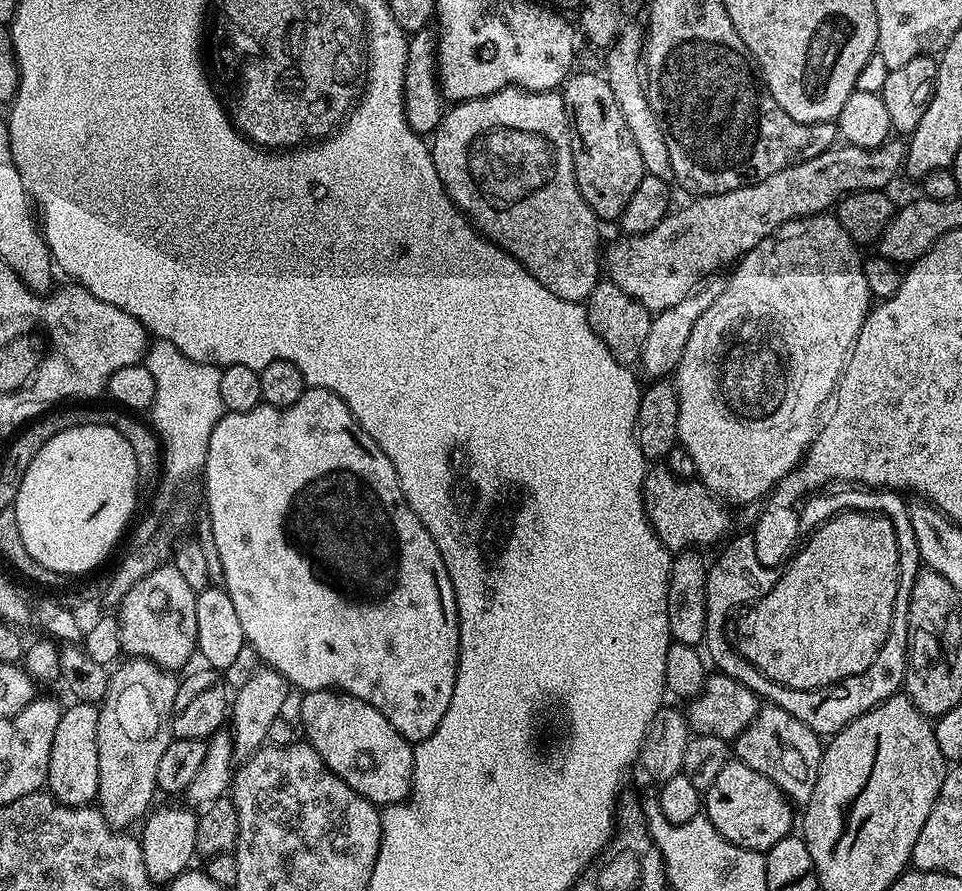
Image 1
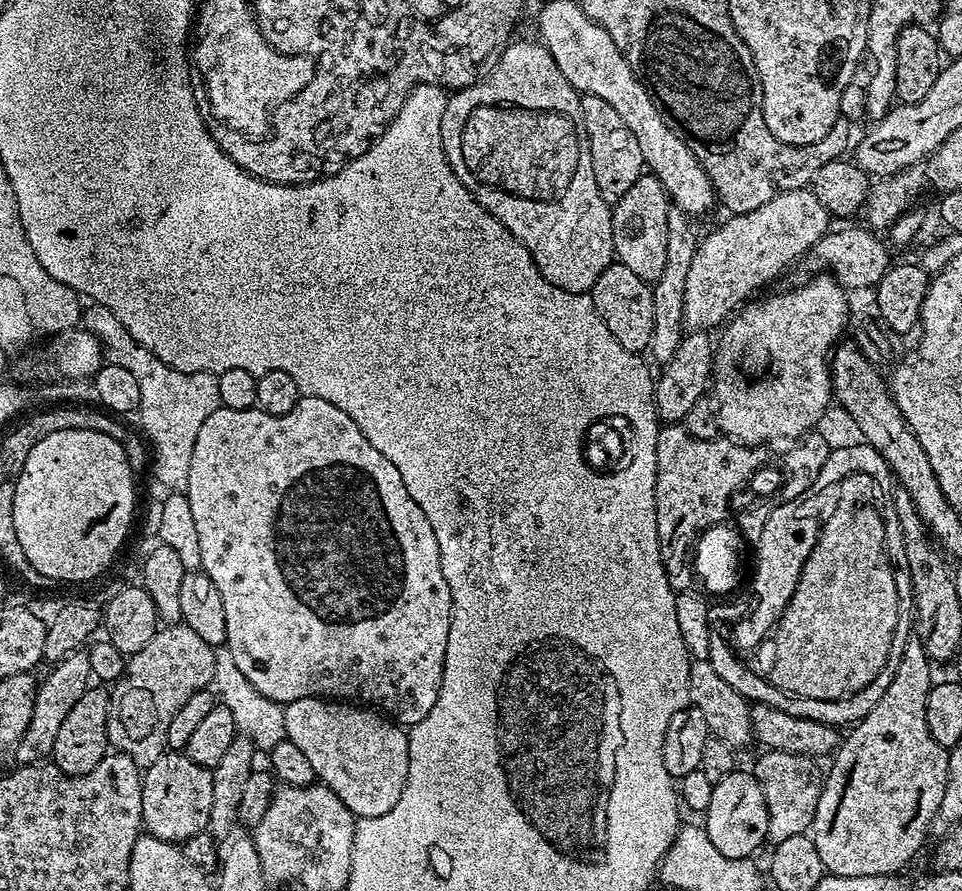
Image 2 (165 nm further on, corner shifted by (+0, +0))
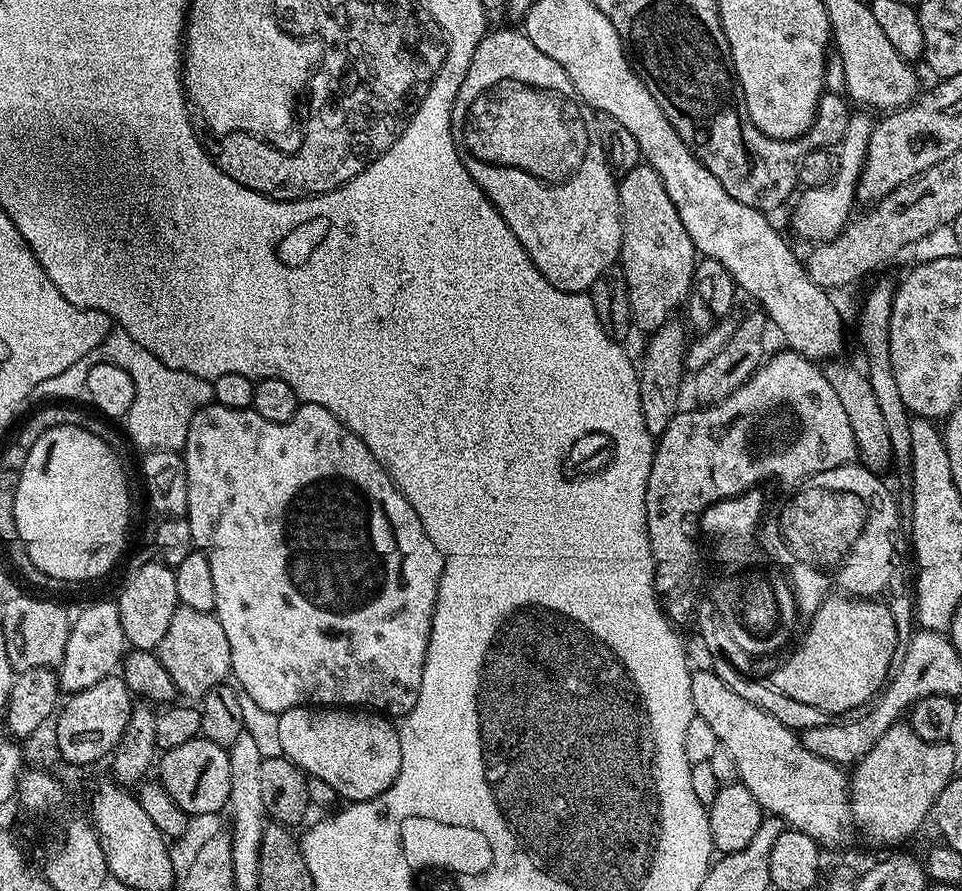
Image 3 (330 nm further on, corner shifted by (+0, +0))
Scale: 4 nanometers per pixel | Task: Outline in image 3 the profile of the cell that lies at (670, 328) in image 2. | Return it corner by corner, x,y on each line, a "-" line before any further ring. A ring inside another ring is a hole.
679,319
667,320
657,332
651,333
644,344
644,361
639,361
638,375
640,377
640,401
642,402
642,422
646,430
653,438
658,438
670,426
670,422
675,418
676,413
681,411
680,387
684,384
686,369
684,366
684,354
686,351
686,339
684,340
685,325
678,322

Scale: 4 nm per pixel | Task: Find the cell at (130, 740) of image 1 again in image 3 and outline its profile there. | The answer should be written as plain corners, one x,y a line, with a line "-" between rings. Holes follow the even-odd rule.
183,606
177,608
170,622
170,630
166,630
166,638
162,638
158,655
162,666
170,670
170,678
174,678
181,697
202,698
211,688
225,683
232,676
230,642
226,630
222,628
219,618
210,612

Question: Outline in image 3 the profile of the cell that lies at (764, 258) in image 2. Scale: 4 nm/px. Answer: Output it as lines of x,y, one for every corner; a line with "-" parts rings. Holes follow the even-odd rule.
864,110
853,111
850,126
846,126
846,134
838,145
840,156
838,152
836,175
833,176
832,181
799,193
800,201
792,212
792,228
802,239
812,240
811,242
833,240
853,215
852,204
857,203
856,187
866,162
866,150
870,146
870,134
874,123
873,117
870,118
867,115
871,116

